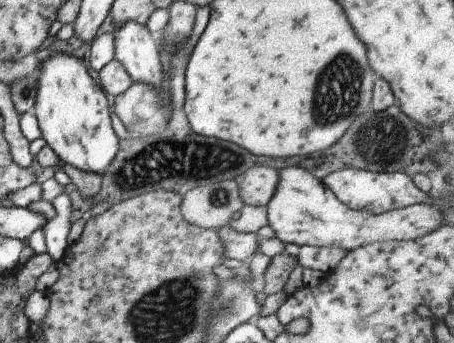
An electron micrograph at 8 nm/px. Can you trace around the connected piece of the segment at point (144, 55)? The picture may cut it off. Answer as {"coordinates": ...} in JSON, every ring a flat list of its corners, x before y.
{"coordinates":[[127,22,118,32,112,32,113,59,122,65,126,74,137,83,150,88,162,88,165,73,161,67,161,55,155,36,147,27]]}

